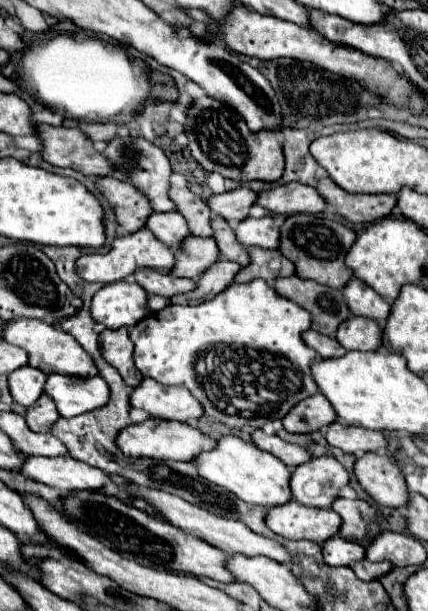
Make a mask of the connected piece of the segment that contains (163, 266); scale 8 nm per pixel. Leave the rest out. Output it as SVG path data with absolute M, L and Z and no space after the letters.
M147 228L137 232L137 234L129 234L129 236L119 236L113 242L113 250L107 254L87 254L81 256L77 260L77 274L83 280L89 282L103 282L103 284L113 284L119 282L123 278L127 278L129 274L133 274L137 268L153 268L153 270L161 270L161 272L171 272L175 264L175 254L169 246L165 246L163 242L159 242Z

